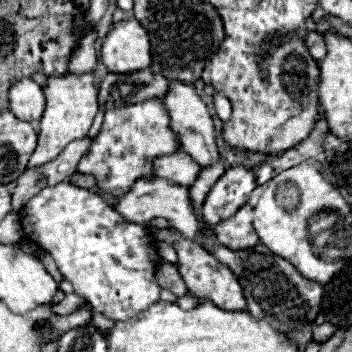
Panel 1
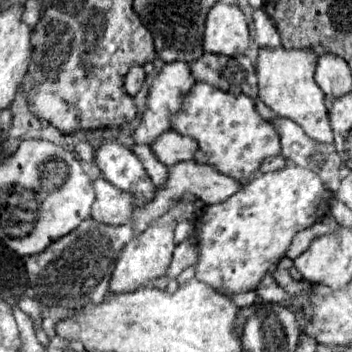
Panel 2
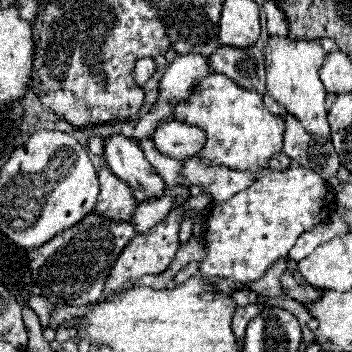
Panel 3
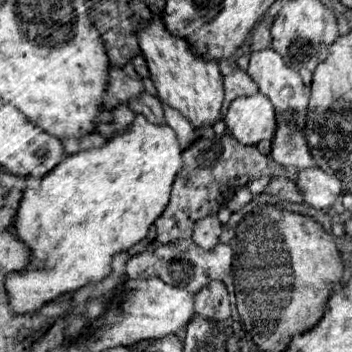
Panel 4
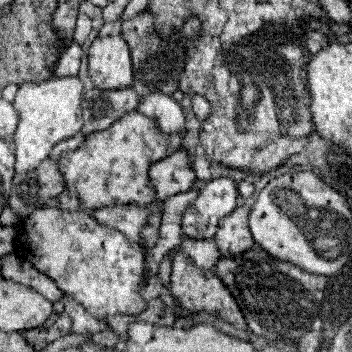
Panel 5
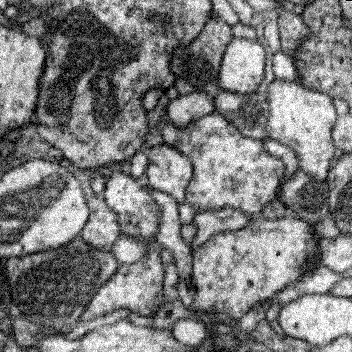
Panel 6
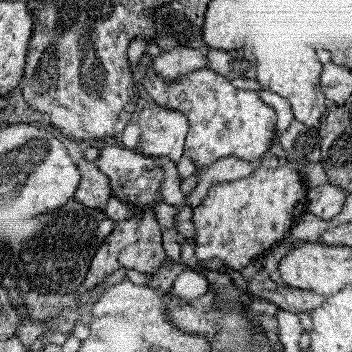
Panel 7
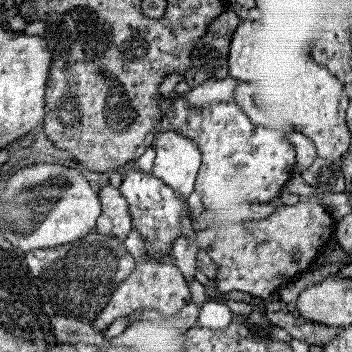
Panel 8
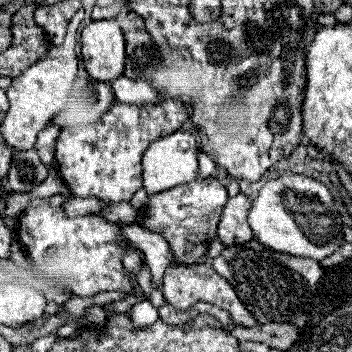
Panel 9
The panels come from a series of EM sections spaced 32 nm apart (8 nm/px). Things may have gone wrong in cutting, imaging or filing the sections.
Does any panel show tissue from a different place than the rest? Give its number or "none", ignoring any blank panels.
4

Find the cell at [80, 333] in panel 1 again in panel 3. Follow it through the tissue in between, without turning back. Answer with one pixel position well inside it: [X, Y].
[272, 342]

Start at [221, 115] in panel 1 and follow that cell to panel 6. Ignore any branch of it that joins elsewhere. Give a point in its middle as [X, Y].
[150, 101]

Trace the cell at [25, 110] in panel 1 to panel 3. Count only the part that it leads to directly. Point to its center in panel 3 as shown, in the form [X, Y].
[338, 73]

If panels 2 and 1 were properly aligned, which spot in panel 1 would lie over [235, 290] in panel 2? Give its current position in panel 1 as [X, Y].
[115, 313]

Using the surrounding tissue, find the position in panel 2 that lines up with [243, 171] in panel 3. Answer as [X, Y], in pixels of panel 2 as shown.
[236, 175]

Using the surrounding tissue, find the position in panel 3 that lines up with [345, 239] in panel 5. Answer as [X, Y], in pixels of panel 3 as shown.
[4, 210]

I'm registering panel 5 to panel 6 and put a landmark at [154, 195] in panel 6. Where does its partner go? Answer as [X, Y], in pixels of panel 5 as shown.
[186, 199]

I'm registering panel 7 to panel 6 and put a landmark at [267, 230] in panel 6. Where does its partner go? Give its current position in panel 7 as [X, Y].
[262, 179]

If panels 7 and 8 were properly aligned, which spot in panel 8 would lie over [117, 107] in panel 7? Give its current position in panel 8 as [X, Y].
[139, 134]

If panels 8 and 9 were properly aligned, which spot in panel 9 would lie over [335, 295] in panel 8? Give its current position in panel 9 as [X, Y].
[5, 294]

